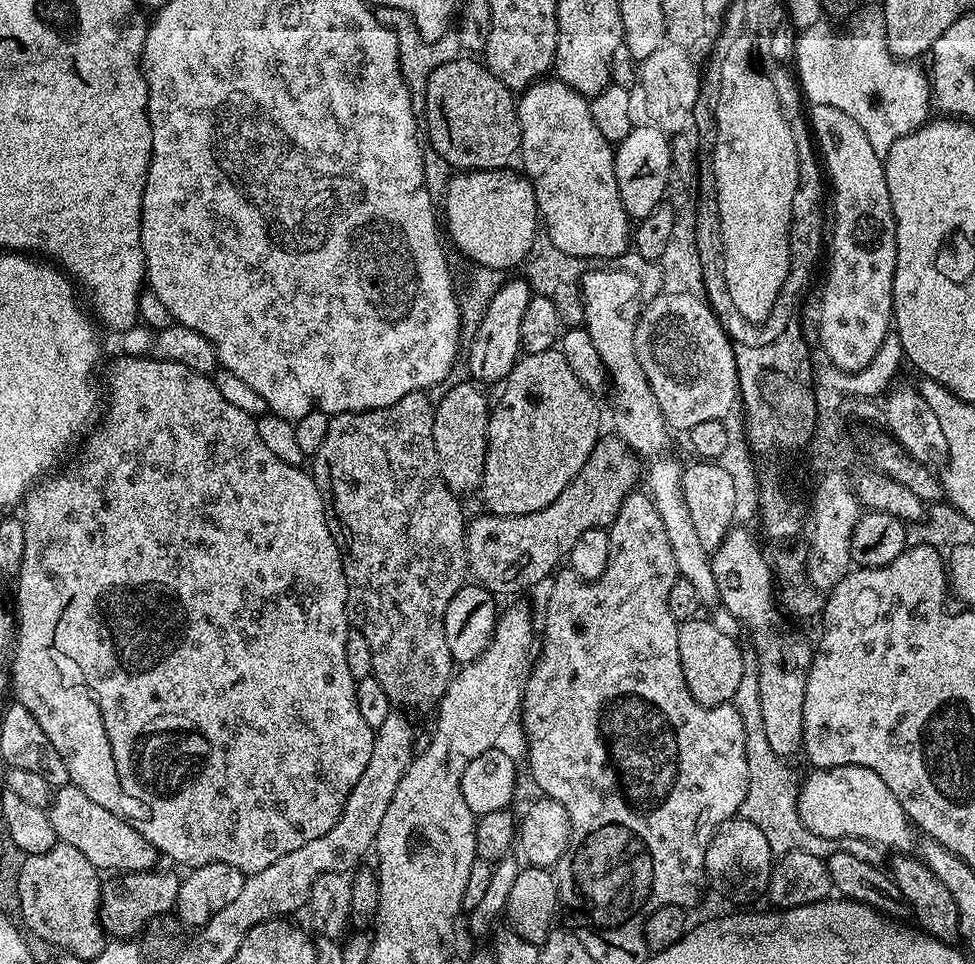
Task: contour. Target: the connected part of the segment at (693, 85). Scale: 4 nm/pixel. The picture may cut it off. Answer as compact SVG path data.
M667 43L654 54L650 54L648 59L641 61L638 72L647 121L669 136L680 133L691 123L701 79L701 71L694 66L691 53L687 49Z

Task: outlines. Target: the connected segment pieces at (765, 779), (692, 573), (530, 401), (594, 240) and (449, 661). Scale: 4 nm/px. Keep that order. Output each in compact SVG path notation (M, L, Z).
M745 663L742 682L738 682L738 690L734 690L734 698L730 702L738 710L742 718L742 726L746 730L746 766L748 767L748 785L746 798L742 798L739 815L746 822L754 822L766 842L770 842L770 850L777 857L785 856L794 850L806 850L806 854L814 854L827 858L838 851L837 841L827 840L814 830L806 830L796 805L797 785L792 785L792 776L788 773L785 761L774 754L770 741L766 738L766 730L762 726L762 706L760 705L760 670L755 663Z
M596 266L593 267L596 268L593 272L592 269L585 271L580 279L580 293L584 299L583 327L590 334L590 342L594 342L594 350L598 350L598 358L602 358L611 384L612 424L616 427L613 429L615 435L636 451L637 456L656 456L646 464L646 491L656 504L662 526L666 526L666 539L670 541L670 550L674 550L674 566L679 579L694 585L701 605L715 605L720 595L718 582L714 582L712 557L706 546L698 542L698 533L694 530L690 510L686 510L680 481L682 464L672 456L660 456L668 448L670 429L658 406L658 400L654 398L654 390L650 390L650 382L646 382L646 374L642 374L642 366L638 362L634 346L634 330L638 326L642 311L641 279L635 271L623 272L620 268L612 267L616 266Z
M558 348L523 355L516 361L511 374L505 377L503 388L497 406L495 403L489 413L486 466L478 490L491 515L506 517L536 513L558 498L593 452L602 434L597 397L578 381Z
M541 78L519 93L516 113L520 119L519 159L524 159L523 175L536 192L536 210L542 228L548 231L547 243L562 254L591 262L612 262L630 248L630 217L618 194L618 178L614 170L616 153L613 145L602 138L602 130L594 124L592 105L582 94L555 78Z
M411 392L406 394L406 398L398 398L398 402L394 402L390 406L385 408L375 408L369 412L338 412L335 413L330 419L330 430L326 430L326 439L322 442L322 447L318 449L318 454L311 457L310 475L315 480L318 490L322 494L324 499L324 509L326 510L326 518L328 519L328 525L330 530L334 534L336 544L340 548L340 557L342 558L342 566L344 567L344 573L346 574L346 586L348 587L348 618L351 627L357 632L366 634L366 642L370 642L370 658L372 659L372 675L376 677L378 682L382 682L382 690L386 690L386 694L390 698L390 702L393 706L400 710L409 710L413 708L416 712L428 712L431 713L433 709L439 705L440 700L446 694L448 689L448 683L452 681L454 675L454 661L450 654L450 646L446 646L446 626L444 625L444 619L446 618L446 606L450 606L450 598L454 598L454 594L458 594L458 590L463 588L466 581L469 579L469 564L467 560L467 550L465 548L465 531L466 531L466 515L460 509L457 493L451 491L448 488L446 482L443 481L442 474L439 472L438 466L438 454L435 453L434 446L434 416L435 407L431 400L428 399L424 392Z

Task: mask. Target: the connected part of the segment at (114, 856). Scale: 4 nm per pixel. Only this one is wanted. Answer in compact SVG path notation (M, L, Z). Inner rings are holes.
M71 786L55 789L53 796L56 797L52 805L47 805L46 811L56 831L57 841L74 846L74 850L80 851L96 869L112 872L108 874L123 874L150 872L157 867L156 847L134 830L131 821L118 814L110 814L110 810L98 806L98 802L86 798L82 790Z

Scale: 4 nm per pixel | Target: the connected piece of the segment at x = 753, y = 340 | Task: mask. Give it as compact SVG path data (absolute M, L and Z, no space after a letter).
M698 156L698 167L699 192L694 219L698 257L701 258L702 282L708 295L709 305L733 345L766 346L770 342L774 342L774 338L778 338L776 328L767 328L764 323L755 324L742 318L742 314L738 314L738 306L734 306L734 302L730 298L730 289L726 286L726 254L722 246L722 218L718 214L718 190L712 192L714 168L708 168L708 156Z

